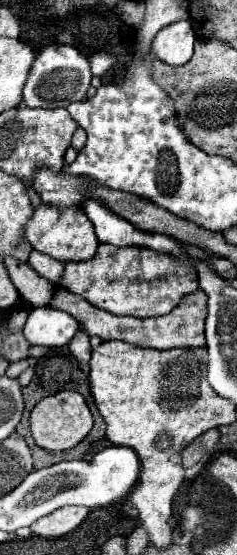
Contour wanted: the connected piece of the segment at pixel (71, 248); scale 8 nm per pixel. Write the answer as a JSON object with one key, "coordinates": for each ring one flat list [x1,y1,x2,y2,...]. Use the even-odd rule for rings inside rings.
{"coordinates":[[40,202,32,214,32,218,28,220,28,224,24,226,24,234,26,240,30,242,30,246,42,254,52,256,54,260,60,262,82,262,82,260,90,260,96,254,98,248,98,238,94,232,94,224,88,220,88,216,84,214,82,206,70,206,70,208,56,208,54,204,44,204]]}

